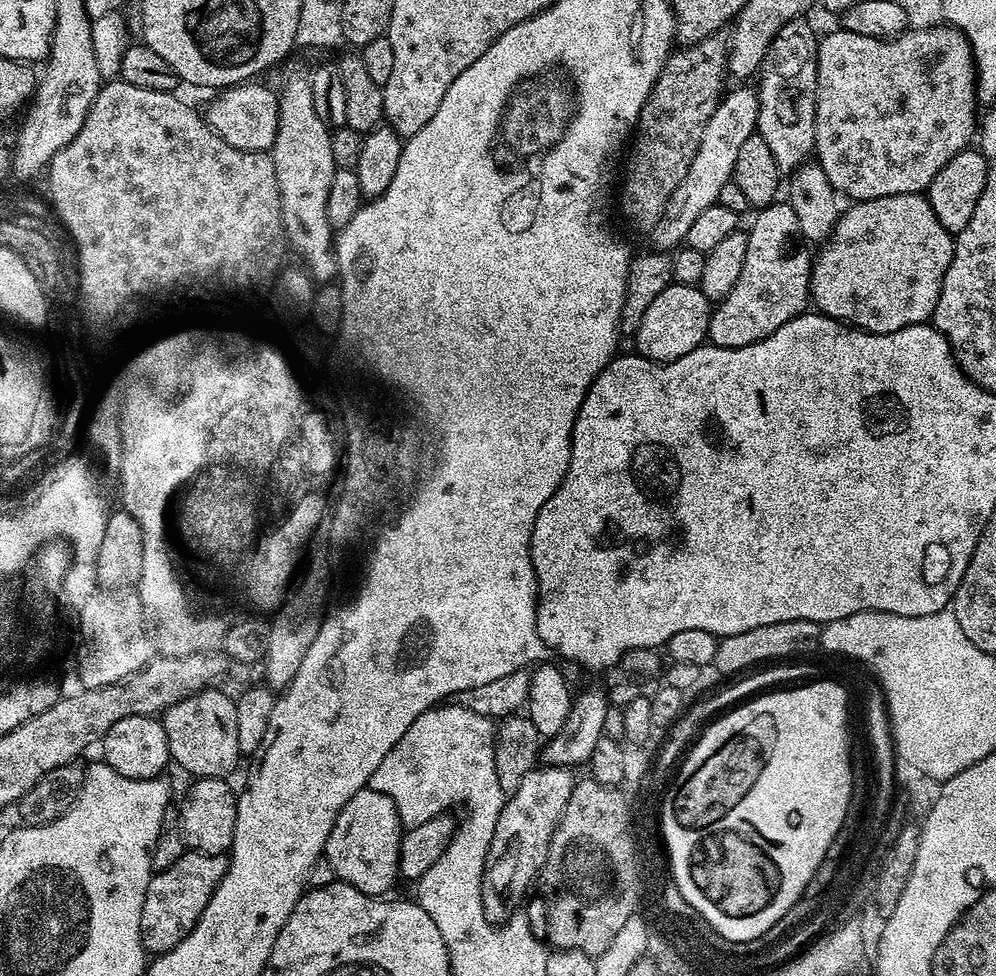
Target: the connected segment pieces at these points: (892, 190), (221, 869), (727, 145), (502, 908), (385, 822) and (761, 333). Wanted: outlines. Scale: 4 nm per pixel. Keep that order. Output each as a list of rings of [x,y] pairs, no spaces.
[[[941,26],[932,28],[912,28],[891,40],[879,40],[862,34],[837,30],[819,41],[817,50],[817,106],[816,141],[814,156],[820,169],[830,178],[832,187],[841,197],[849,196],[849,201],[873,200],[907,192],[923,193],[934,182],[934,174],[954,158],[963,148],[969,147],[971,138],[978,128],[978,109],[976,91],[976,64],[967,37],[957,28]]]
[[[188,850],[174,866],[153,875],[146,890],[146,902],[142,902],[140,919],[145,953],[159,954],[174,950],[174,946],[178,946],[178,942],[182,942],[182,938],[194,930],[198,918],[202,918],[202,910],[206,910],[227,869],[227,855],[211,856]]]
[[[738,86],[721,97],[706,129],[702,132],[702,141],[694,154],[694,162],[690,162],[690,170],[686,170],[686,178],[682,178],[678,190],[670,194],[670,202],[650,233],[651,247],[656,250],[676,250],[687,241],[690,225],[702,214],[717,203],[720,189],[732,179],[734,162],[738,160],[740,147],[748,137],[755,135],[758,126],[759,102],[757,91],[750,86]]]
[[[537,766],[518,786],[518,790],[505,799],[498,826],[494,826],[494,838],[490,840],[484,878],[482,880],[482,902],[484,913],[494,925],[507,924],[511,916],[517,915],[520,903],[528,887],[537,883],[550,842],[570,794],[574,794],[578,783],[573,769],[568,766]]]
[[[372,787],[363,788],[338,814],[334,822],[334,830],[330,830],[330,838],[324,847],[323,859],[330,862],[336,872],[336,880],[354,886],[367,896],[383,897],[400,876],[400,840],[402,825],[400,815],[382,794]]]
[[[773,202],[755,213],[756,221],[747,229],[746,262],[742,266],[742,274],[738,274],[738,282],[734,282],[734,290],[726,294],[724,300],[713,307],[712,317],[708,323],[708,340],[720,348],[741,348],[750,346],[778,330],[795,316],[801,315],[809,307],[810,293],[808,287],[812,281],[813,257],[808,256],[809,245],[798,230],[798,218],[787,202]]]

